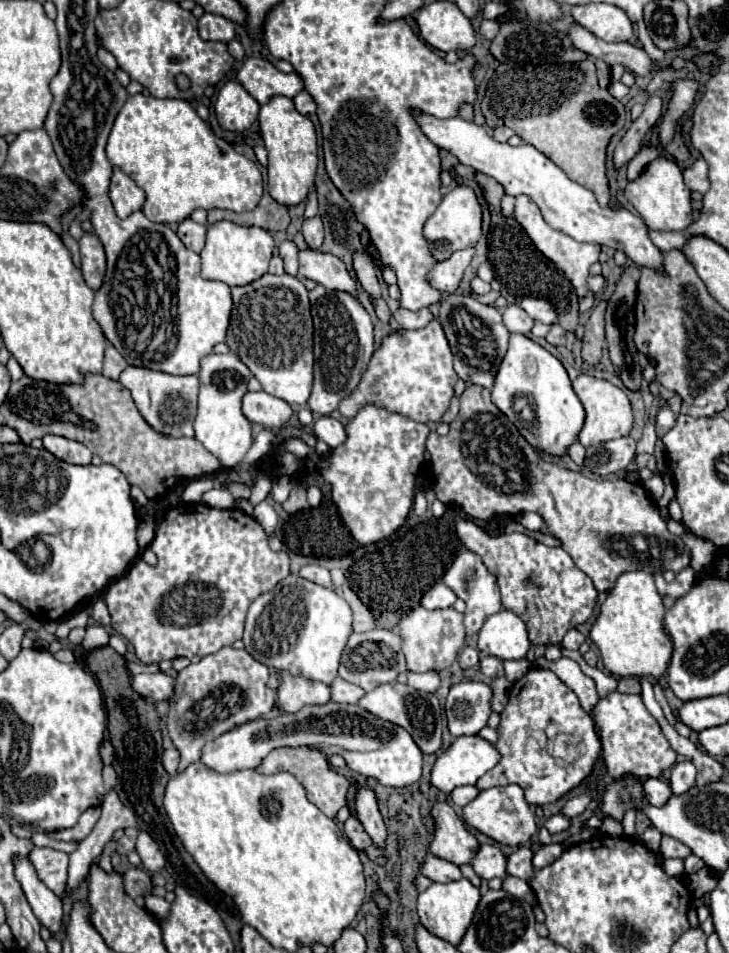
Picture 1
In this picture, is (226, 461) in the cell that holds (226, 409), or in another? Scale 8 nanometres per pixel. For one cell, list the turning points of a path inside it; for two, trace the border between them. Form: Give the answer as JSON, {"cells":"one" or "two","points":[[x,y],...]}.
{"cells":"one","points":[[227,434]]}

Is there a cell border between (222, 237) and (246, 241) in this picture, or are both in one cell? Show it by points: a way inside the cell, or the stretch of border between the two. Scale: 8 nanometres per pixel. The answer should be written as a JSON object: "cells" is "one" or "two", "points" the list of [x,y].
{"cells":"one","points":[[228,245]]}

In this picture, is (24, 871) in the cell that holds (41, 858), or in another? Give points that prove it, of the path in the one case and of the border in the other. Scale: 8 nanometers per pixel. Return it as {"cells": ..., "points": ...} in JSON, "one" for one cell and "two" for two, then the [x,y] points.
{"cells":"two","points":[[28,856],[31,863],[35,866],[39,879],[55,895],[61,898]]}

